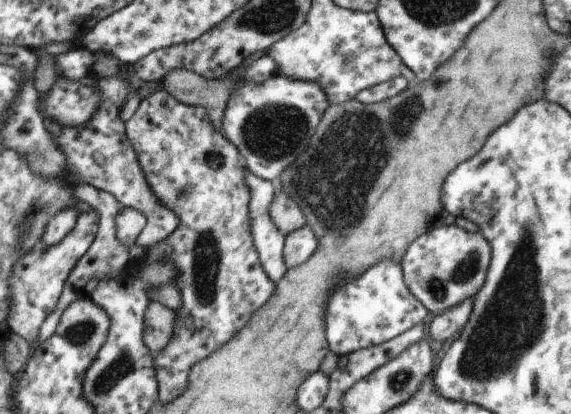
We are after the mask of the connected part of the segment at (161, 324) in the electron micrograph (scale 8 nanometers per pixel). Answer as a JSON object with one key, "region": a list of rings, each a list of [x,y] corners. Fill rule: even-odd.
{"region":[[[154,300],[144,310],[144,343],[152,355],[169,344],[173,334],[175,311]]]}

